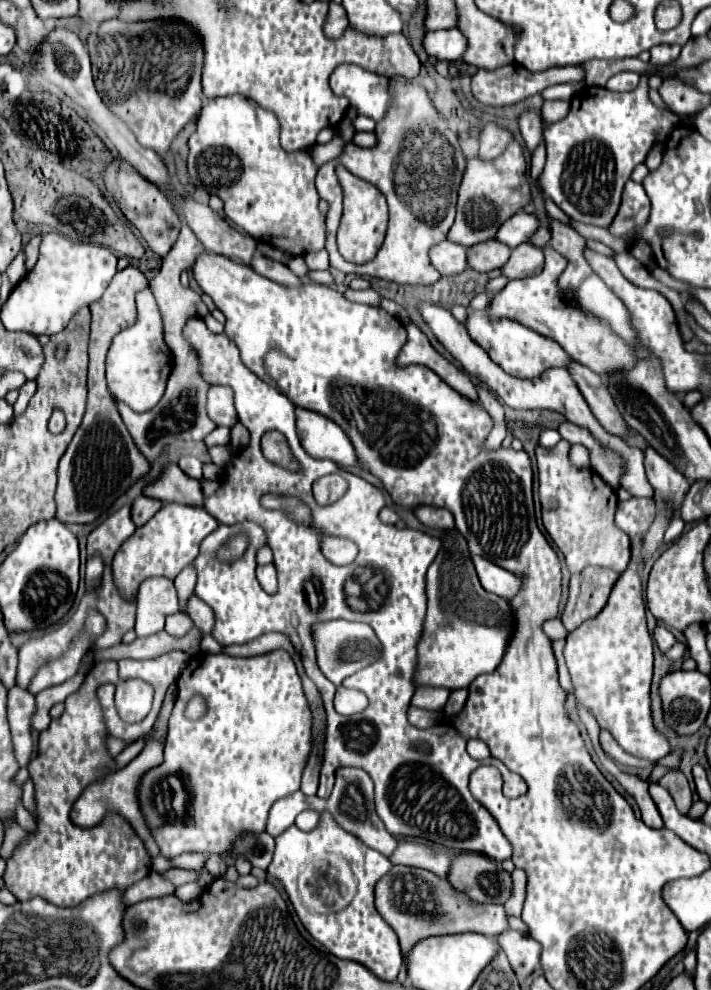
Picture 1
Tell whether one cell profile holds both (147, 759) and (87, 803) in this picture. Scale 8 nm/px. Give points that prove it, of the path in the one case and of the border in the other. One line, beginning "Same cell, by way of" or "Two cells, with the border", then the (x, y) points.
Same cell, by way of (101, 803)

